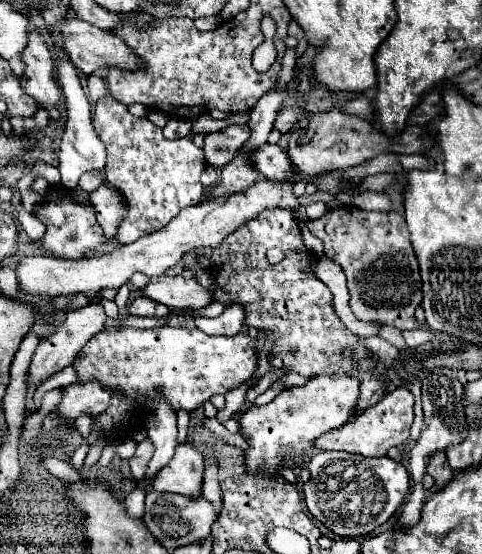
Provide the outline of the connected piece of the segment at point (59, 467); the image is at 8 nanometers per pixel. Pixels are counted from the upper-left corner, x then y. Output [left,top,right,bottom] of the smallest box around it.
[40,455,82,483]

